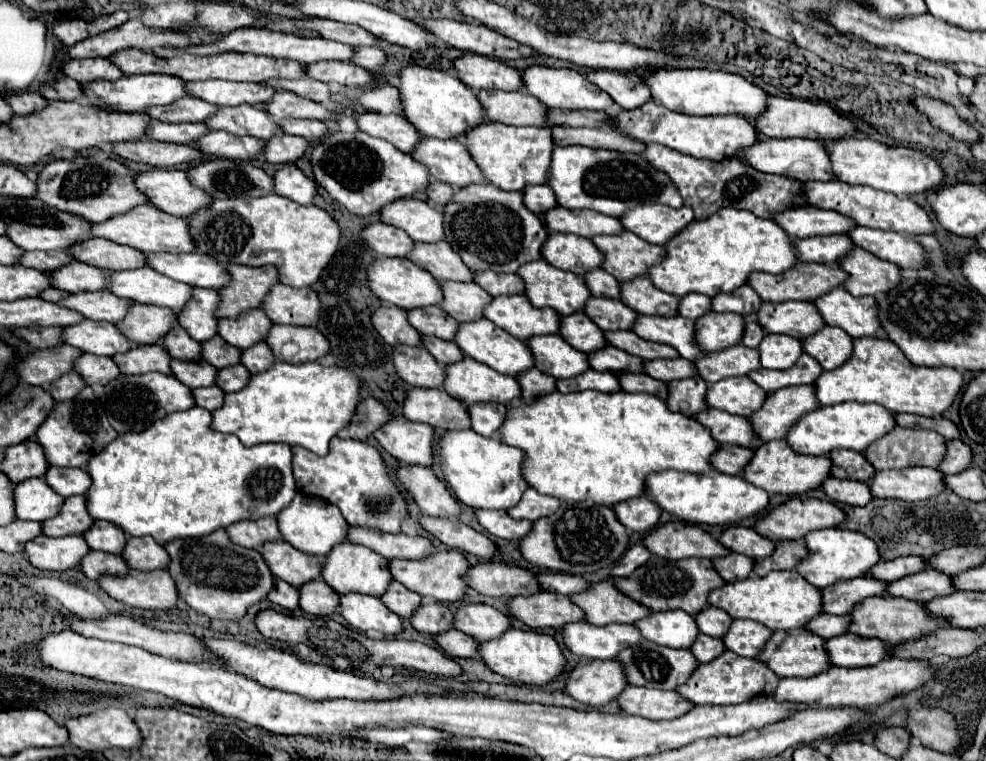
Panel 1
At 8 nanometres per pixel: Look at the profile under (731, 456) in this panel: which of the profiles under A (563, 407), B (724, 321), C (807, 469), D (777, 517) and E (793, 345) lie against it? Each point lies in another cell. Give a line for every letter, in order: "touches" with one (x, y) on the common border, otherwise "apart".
A: touches (713, 454)
B: apart
C: touches (748, 462)
D: apart
E: apart

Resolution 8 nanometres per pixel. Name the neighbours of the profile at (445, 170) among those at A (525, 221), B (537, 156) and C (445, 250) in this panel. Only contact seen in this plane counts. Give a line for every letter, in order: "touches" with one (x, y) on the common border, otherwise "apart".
A: touches (471, 184)
B: touches (475, 160)
C: apart

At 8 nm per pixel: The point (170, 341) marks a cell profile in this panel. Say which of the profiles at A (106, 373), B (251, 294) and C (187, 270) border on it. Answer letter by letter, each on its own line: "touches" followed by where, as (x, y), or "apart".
A: apart
B: apart
C: apart

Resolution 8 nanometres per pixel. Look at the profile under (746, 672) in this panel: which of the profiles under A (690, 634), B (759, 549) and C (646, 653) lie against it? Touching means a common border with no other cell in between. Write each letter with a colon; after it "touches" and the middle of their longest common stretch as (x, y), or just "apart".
A: apart
B: apart
C: touches (689, 678)

